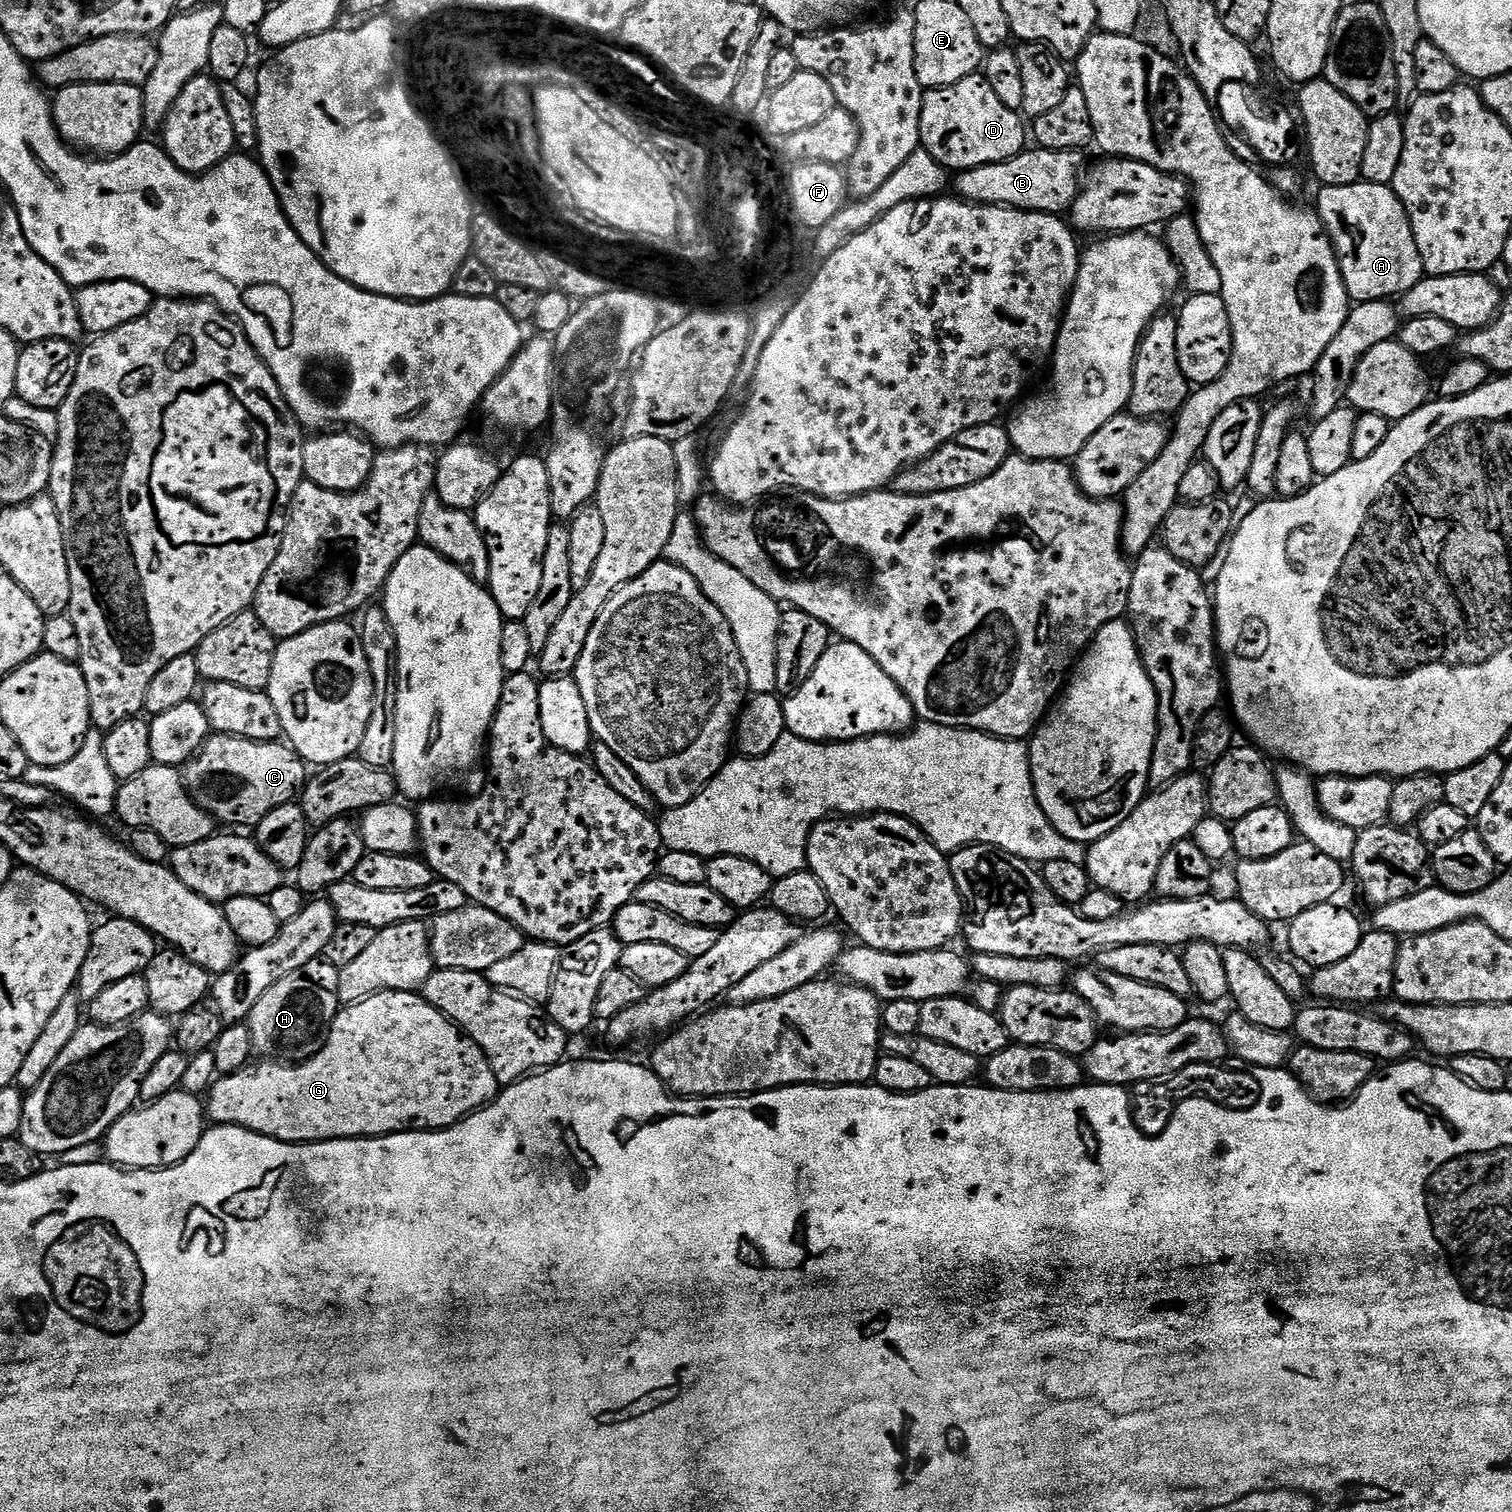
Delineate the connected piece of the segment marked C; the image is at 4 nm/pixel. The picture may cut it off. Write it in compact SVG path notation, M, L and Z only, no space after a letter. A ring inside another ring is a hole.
M209 735L200 751L183 765L184 789L199 808L206 810L213 821L224 824L249 824L255 826L278 806L293 803L306 783L306 765L299 754L284 742L258 742L237 736Z

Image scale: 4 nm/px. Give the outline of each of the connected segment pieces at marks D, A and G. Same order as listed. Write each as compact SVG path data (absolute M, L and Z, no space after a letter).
M983 74L962 78L962 82L954 86L929 88L924 93L920 119L920 143L923 151L929 152L943 168L963 170L1006 162L1025 151L1024 136L1026 140L1025 117L1020 112L1010 110L1010 106L1005 106L994 95L994 89L990 87L990 82L986 82Z
M1361 182L1350 186L1321 187L1319 191L1314 208L1319 212L1320 221L1324 223L1324 228L1332 240L1342 270L1342 278L1346 282L1349 301L1361 304L1399 298L1424 279L1426 273L1422 266L1422 258L1418 254L1418 246L1414 242L1410 218L1389 185Z
M375 992L372 996L365 996L364 999L357 1002L357 1004L350 1004L341 1007L340 1012L334 1018L332 1028L328 1032L326 1042L322 1046L322 1050L318 1055L313 1056L311 1060L302 1060L299 1062L256 1062L251 1066L242 1069L240 1072L235 1072L233 1076L220 1076L216 1083L208 1089L206 1093L206 1116L213 1125L217 1124L236 1124L239 1128L245 1128L251 1132L257 1132L263 1136L269 1136L275 1140L281 1140L287 1144L317 1144L320 1140L359 1140L361 1138L371 1138L374 1136L393 1136L399 1132L426 1132L429 1130L439 1130L442 1128L453 1128L459 1120L465 1120L472 1112L477 1112L479 1108L483 1108L485 1104L495 1100L502 1085L494 1078L494 1070L490 1070L490 1062L486 1062L486 1054L482 1054L482 1050L477 1044L472 1041L465 1032L461 1030L458 1025L452 1020L447 1020L445 1016L440 1013L437 1008L430 1006L430 1002L424 1000L423 995L416 992Z

